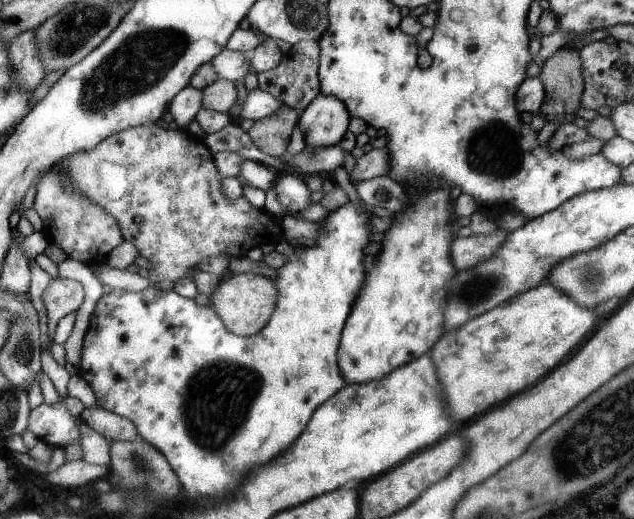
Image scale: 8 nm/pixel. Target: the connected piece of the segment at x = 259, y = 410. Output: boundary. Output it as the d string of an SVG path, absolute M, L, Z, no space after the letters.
M348 201L346 204L330 211L327 217L320 222L322 232L320 232L320 238L314 240L315 246L298 246L292 249L285 239L282 239L279 243L273 243L270 248L283 254L286 259L286 264L277 268L275 278L277 304L273 312L276 316L271 316L268 328L264 327L252 336L239 337L228 332L224 328L223 321L220 320L220 317L210 305L199 306L192 299L181 297L174 291L160 290L150 285L134 292L120 292L117 289L112 289L111 292L102 295L93 302L94 310L83 336L81 359L78 363L76 375L89 384L95 394L96 406L130 420L135 426L137 434L163 453L168 464L175 469L176 476L180 477L180 484L183 484L187 502L188 498L192 498L194 502L200 502L204 498L217 499L229 495L231 490L236 485L239 485L247 475L244 472L248 472L254 466L266 464L268 460L272 460L276 455L280 454L304 430L304 426L308 422L308 416L314 412L314 408L344 386L344 382L342 382L344 376L341 375L338 366L336 366L336 354L338 354L336 348L338 348L340 330L343 330L342 326L346 322L346 316L350 314L352 300L356 298L356 292L360 290L362 280L364 280L364 266L362 266L360 258L362 258L362 248L366 246L368 237L372 234L372 231L369 230L369 218L373 216L370 208L364 204L354 205L352 201Z

